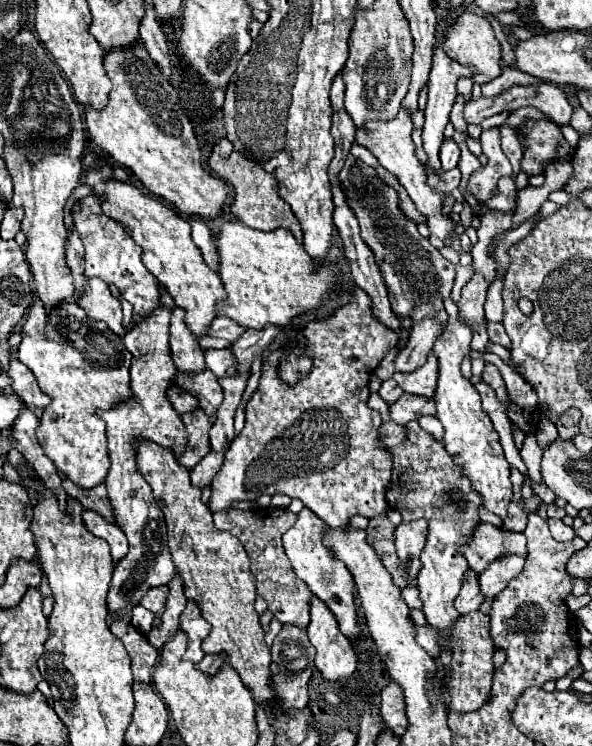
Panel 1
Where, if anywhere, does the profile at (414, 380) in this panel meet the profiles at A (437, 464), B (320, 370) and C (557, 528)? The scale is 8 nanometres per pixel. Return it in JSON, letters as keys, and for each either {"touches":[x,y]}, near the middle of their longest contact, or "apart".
{"A":"apart","B":"apart","C":"apart"}

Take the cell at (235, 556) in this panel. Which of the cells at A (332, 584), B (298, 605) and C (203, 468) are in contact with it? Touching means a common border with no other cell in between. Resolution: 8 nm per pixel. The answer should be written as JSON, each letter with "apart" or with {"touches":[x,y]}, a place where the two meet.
{"A":"apart","B":{"touches":[243,548]},"C":{"touches":[191,482]}}

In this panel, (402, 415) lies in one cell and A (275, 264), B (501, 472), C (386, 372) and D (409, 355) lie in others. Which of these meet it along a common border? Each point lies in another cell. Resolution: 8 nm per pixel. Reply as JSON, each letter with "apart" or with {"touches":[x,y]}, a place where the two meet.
{"A":"apart","B":{"touches":[434,406]},"C":"apart","D":"apart"}

